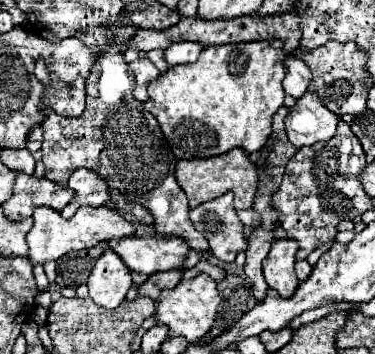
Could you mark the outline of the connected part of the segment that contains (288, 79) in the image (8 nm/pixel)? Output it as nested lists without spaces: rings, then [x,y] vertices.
[[[288,54],[286,60],[284,60],[284,66],[286,66],[286,76],[284,76],[284,92],[294,96],[294,98],[300,98],[306,88],[308,88],[308,82],[312,78],[310,74],[310,68],[306,62],[298,60],[294,54]]]

